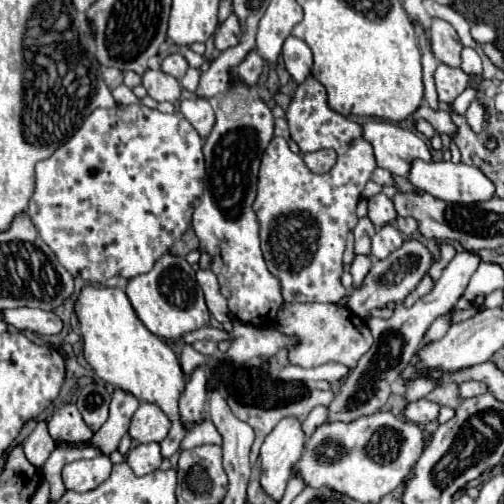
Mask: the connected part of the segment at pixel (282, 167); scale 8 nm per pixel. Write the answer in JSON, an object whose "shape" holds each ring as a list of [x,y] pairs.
{"shape":[[[357,128],[357,136],[353,140],[337,140],[337,164],[327,174],[313,174],[307,170],[303,158],[293,154],[285,138],[273,138],[261,158],[259,170],[259,194],[253,204],[255,214],[261,222],[261,250],[269,272],[281,280],[285,302],[339,302],[345,296],[345,288],[341,286],[343,274],[343,252],[345,252],[345,236],[355,228],[357,216],[355,208],[359,196],[371,178],[371,172],[377,168],[373,148],[361,136],[361,128]]]}

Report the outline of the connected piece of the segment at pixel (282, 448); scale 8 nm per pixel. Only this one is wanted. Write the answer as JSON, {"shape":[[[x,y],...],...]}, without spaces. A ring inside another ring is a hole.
{"shape":[[[283,418],[261,446],[261,488],[281,502],[295,462],[305,450],[305,436],[297,418]]]}

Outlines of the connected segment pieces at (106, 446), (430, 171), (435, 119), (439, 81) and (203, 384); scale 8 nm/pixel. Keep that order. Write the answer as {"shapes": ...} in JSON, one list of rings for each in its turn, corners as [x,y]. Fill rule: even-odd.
{"shapes":[[[[115,388],[109,420],[103,424],[103,428],[99,432],[93,434],[89,444],[99,448],[103,454],[111,454],[113,450],[117,450],[121,436],[129,430],[129,422],[131,422],[133,412],[137,410],[137,406],[139,406],[139,400],[133,394],[129,394],[121,388]]],[[[413,160],[411,170],[409,170],[409,182],[415,186],[419,192],[427,192],[439,200],[445,202],[459,202],[459,204],[473,204],[473,202],[483,202],[493,198],[495,186],[493,182],[479,170],[469,164],[453,164],[453,162],[425,162],[425,160]]],[[[423,102],[423,104],[413,112],[411,118],[413,118],[413,122],[417,122],[419,118],[427,120],[439,134],[453,134],[453,132],[457,132],[457,126],[453,124],[451,114],[449,114],[447,108],[433,110],[433,108],[429,108],[429,106]]],[[[439,64],[433,78],[439,94],[439,104],[451,104],[469,84],[469,76],[465,76],[461,68],[449,68],[447,64]]],[[[197,368],[181,394],[179,400],[179,414],[181,422],[187,430],[191,430],[201,418],[203,418],[203,406],[207,402],[207,378],[205,378],[205,368]]]]}

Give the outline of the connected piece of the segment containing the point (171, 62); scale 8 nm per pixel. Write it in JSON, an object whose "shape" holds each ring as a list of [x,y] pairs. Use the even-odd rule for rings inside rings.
{"shape":[[[179,52],[167,56],[167,58],[161,62],[161,70],[167,72],[167,74],[171,74],[171,76],[175,76],[177,80],[183,78],[183,74],[187,72],[187,68],[189,68],[189,64],[187,64],[187,60],[183,58],[183,54],[179,54]]]}

